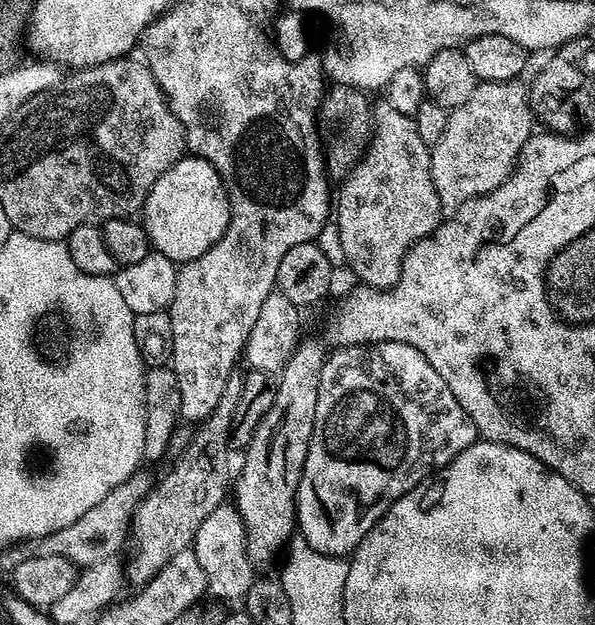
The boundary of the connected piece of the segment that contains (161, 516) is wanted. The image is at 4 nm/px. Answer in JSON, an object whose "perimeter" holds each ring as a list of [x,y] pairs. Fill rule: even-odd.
{"perimeter":[[[238,371],[230,374],[213,413],[201,422],[198,433],[171,471],[151,488],[131,515],[128,537],[134,553],[124,569],[131,588],[145,587],[177,553],[189,550],[204,519],[225,502],[232,483],[229,450],[232,415],[242,388],[243,374]]]}

